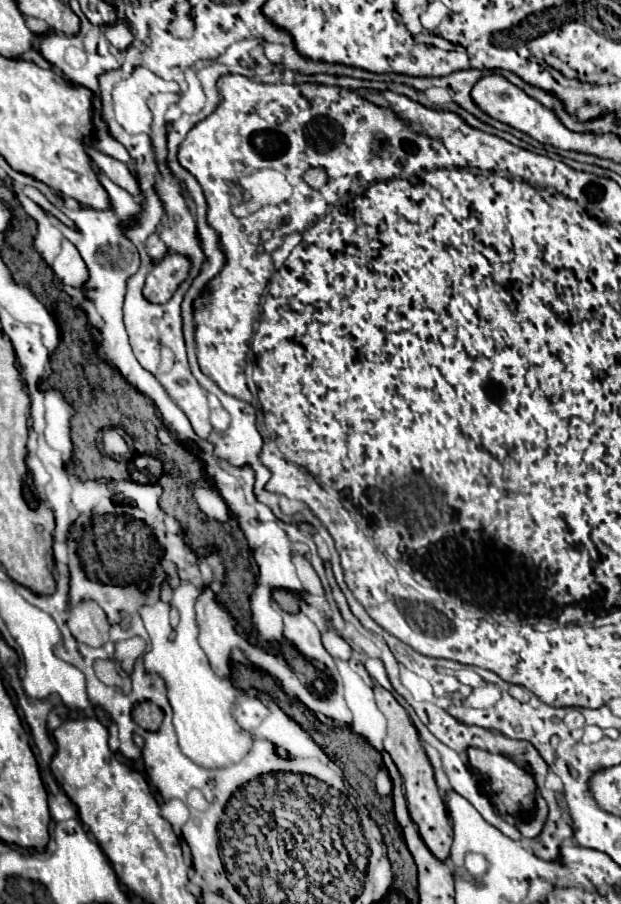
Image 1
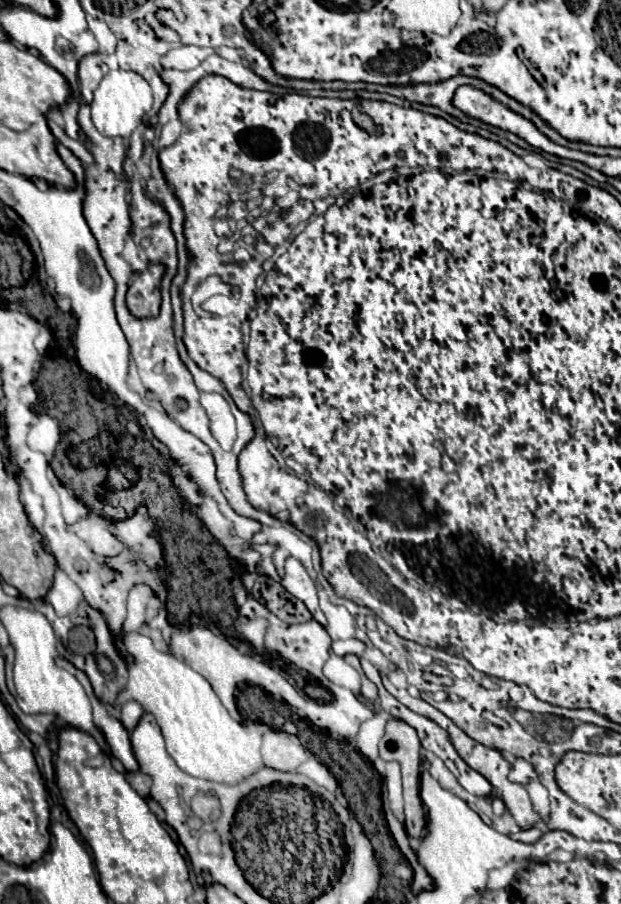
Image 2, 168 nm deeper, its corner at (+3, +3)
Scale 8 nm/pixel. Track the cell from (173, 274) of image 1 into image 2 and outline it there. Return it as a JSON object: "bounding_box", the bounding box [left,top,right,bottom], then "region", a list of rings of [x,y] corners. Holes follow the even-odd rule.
{"bounding_box":[127,263,165,317],"region":[[[151,263],[143,273],[135,275],[127,291],[127,307],[135,317],[155,317],[159,315],[161,305],[161,279],[165,267],[161,263]]]}

